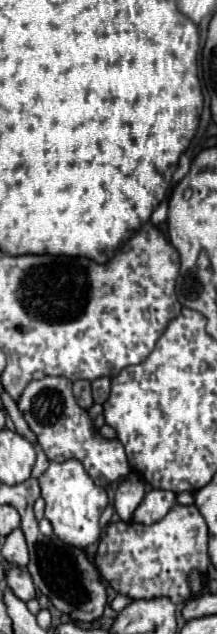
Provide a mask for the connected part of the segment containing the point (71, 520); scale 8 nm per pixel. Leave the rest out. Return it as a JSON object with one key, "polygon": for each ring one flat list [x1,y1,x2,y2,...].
{"polygon":[[75,459,65,463,51,463,49,469,39,477,41,497,45,499,45,517,53,525,53,533,67,545,87,547,101,537,99,517,107,507,107,493,103,487,95,485,85,473,83,465]]}

